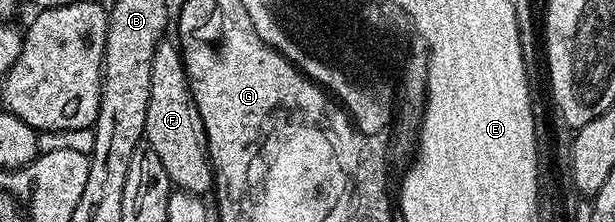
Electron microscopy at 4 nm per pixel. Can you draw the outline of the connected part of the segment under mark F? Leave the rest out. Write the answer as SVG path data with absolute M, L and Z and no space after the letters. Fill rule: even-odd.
M168 42L158 44L156 46L156 52L153 54L152 73L150 75L150 85L152 89L149 92L148 114L145 117L143 135L145 137L146 147L157 150L157 158L161 158L161 166L165 166L165 174L169 174L172 185L180 192L191 192L194 196L203 196L204 194L210 193L213 188L213 169L211 167L211 158L207 154L207 136L203 132L203 119L199 116L195 99L191 93L191 87L187 81L187 68L183 65L183 53L174 43L171 44L168 44Z

